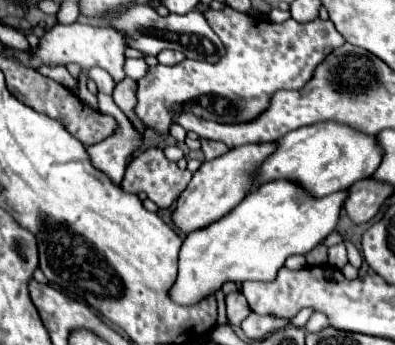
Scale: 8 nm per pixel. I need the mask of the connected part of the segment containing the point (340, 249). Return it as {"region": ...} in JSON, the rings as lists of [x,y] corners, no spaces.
{"region":[[[339,243],[335,247],[329,247],[329,263],[337,269],[341,269],[347,263],[347,251],[345,251],[343,243]]]}

